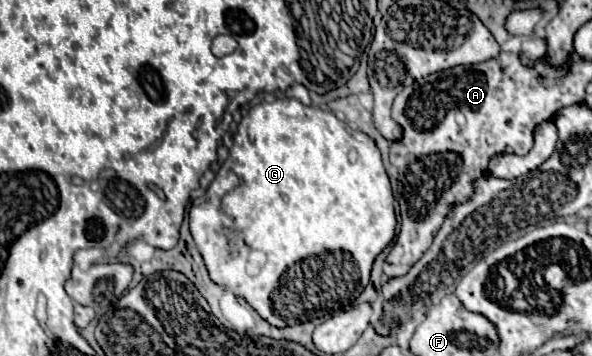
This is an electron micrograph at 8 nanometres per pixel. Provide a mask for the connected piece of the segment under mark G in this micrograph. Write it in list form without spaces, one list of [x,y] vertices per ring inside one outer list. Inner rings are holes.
[[[275,99],[271,103],[261,101],[257,105],[253,105],[247,115],[243,115],[237,133],[233,137],[233,147],[229,149],[229,157],[223,161],[221,169],[217,171],[215,179],[211,181],[207,193],[203,195],[203,201],[197,201],[191,211],[189,211],[189,221],[191,221],[191,235],[205,259],[205,265],[209,269],[209,275],[215,283],[229,287],[235,295],[241,295],[265,321],[269,321],[275,327],[287,327],[287,325],[297,325],[297,323],[305,323],[305,321],[313,321],[313,319],[321,319],[325,317],[327,311],[333,309],[335,303],[345,303],[349,305],[351,301],[355,301],[359,297],[359,293],[365,289],[365,285],[369,283],[369,271],[372,269],[375,257],[391,243],[393,235],[395,235],[395,207],[393,207],[393,193],[391,193],[391,183],[389,177],[385,173],[383,161],[381,161],[381,153],[375,145],[375,141],[361,133],[361,131],[353,131],[349,129],[343,121],[339,121],[331,111],[323,111],[319,107],[309,107],[303,105],[297,99]],[[223,227],[237,227],[239,231],[243,231],[245,243],[241,243],[239,247],[231,247],[227,243],[227,237],[223,237]],[[329,247],[345,247],[345,251],[329,251]]]

